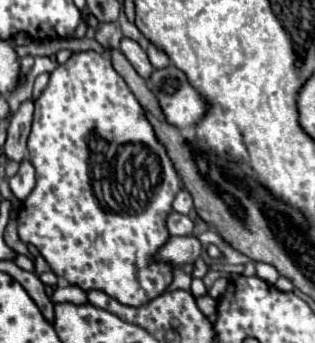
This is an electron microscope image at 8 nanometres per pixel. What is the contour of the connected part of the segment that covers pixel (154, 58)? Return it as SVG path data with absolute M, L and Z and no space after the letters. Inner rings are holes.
M152 44L148 46L146 54L148 54L148 58L150 58L150 62L152 62L152 66L154 66L154 68L166 68L166 66L170 64L168 56L166 56L162 50L158 50L156 46L152 46Z

